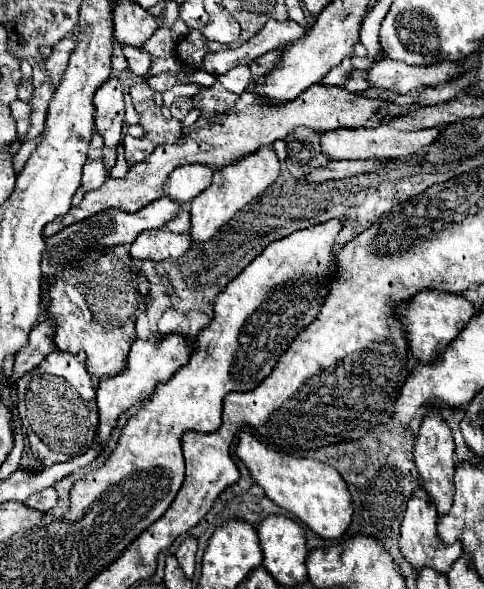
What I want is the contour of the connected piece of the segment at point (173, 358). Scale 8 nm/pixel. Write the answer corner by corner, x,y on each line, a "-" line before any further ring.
151,335
147,341
135,339
127,357
127,369
119,373
117,377
103,377
97,387
97,407
99,407
99,429
97,429
97,441
105,445
111,437
111,431
117,425
117,419
123,411
127,411
131,405
139,405
141,401
149,399
159,383
165,383
173,377
173,373
187,363
191,353
191,341
183,335
167,335
167,337
155,337

